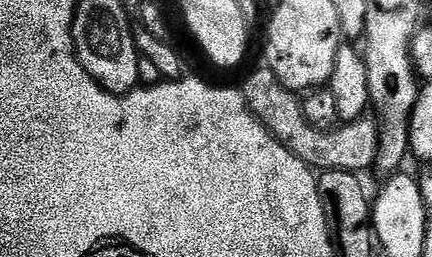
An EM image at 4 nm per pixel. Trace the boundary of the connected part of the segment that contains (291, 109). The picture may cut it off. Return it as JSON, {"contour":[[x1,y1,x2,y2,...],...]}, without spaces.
{"contour":[[260,68,246,79,245,85,243,84,245,102,249,104,249,112,255,114,267,126,270,133,281,144,287,146,303,164,308,165,314,171,338,169,339,171,356,174,360,174,361,169,372,170,374,168,379,144,379,125,374,118,372,121,372,116,366,115,358,119,358,121,347,121,330,129,319,129,305,118,305,114,301,111,298,94,292,93,287,87,283,87,283,83,279,83,279,79,269,68]]}

